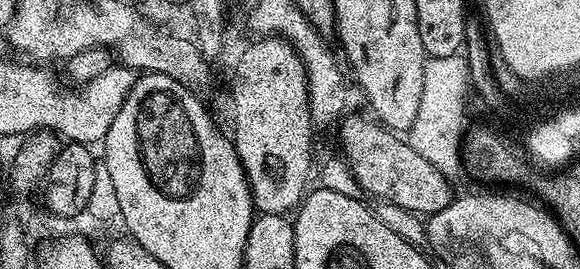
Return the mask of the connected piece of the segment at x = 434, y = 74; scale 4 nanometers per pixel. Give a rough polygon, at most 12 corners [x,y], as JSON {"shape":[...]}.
{"shape":[[463,54],[424,61],[406,138],[449,181],[461,174],[470,92]]}

